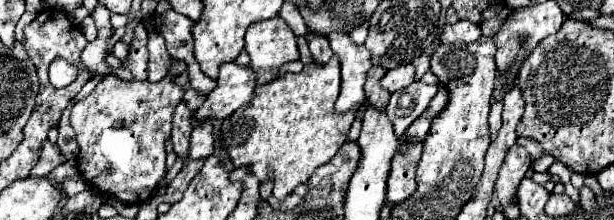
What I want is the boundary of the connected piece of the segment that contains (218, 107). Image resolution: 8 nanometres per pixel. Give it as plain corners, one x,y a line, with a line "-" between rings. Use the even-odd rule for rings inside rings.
223,63
219,69
217,87
205,97
205,103
195,113
197,119
225,119
241,105
247,105
255,95
255,73
251,67

